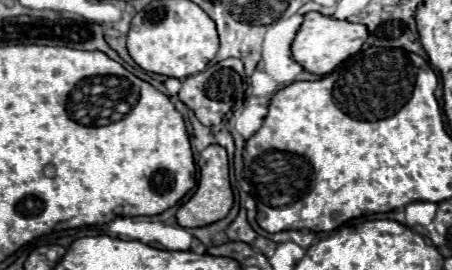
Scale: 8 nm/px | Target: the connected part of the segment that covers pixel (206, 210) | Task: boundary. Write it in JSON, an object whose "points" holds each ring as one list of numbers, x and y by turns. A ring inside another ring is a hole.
{"points":[[208,145,198,159,198,167,200,167,200,183,198,183,198,191,188,199,188,203,184,203,178,213,176,219,180,223,180,227,192,229,192,227,206,227,212,225,220,219,224,219,228,215,228,211,234,205,234,193,230,189,230,179,228,179,228,157,226,157,226,149,220,145]]}

